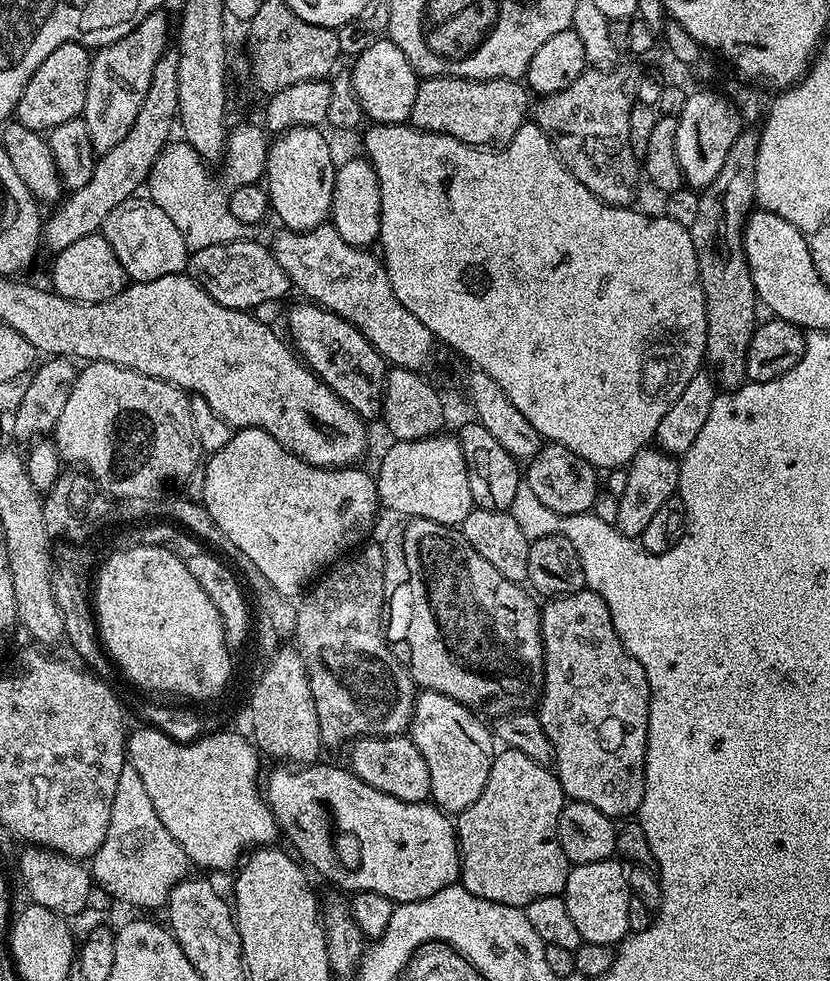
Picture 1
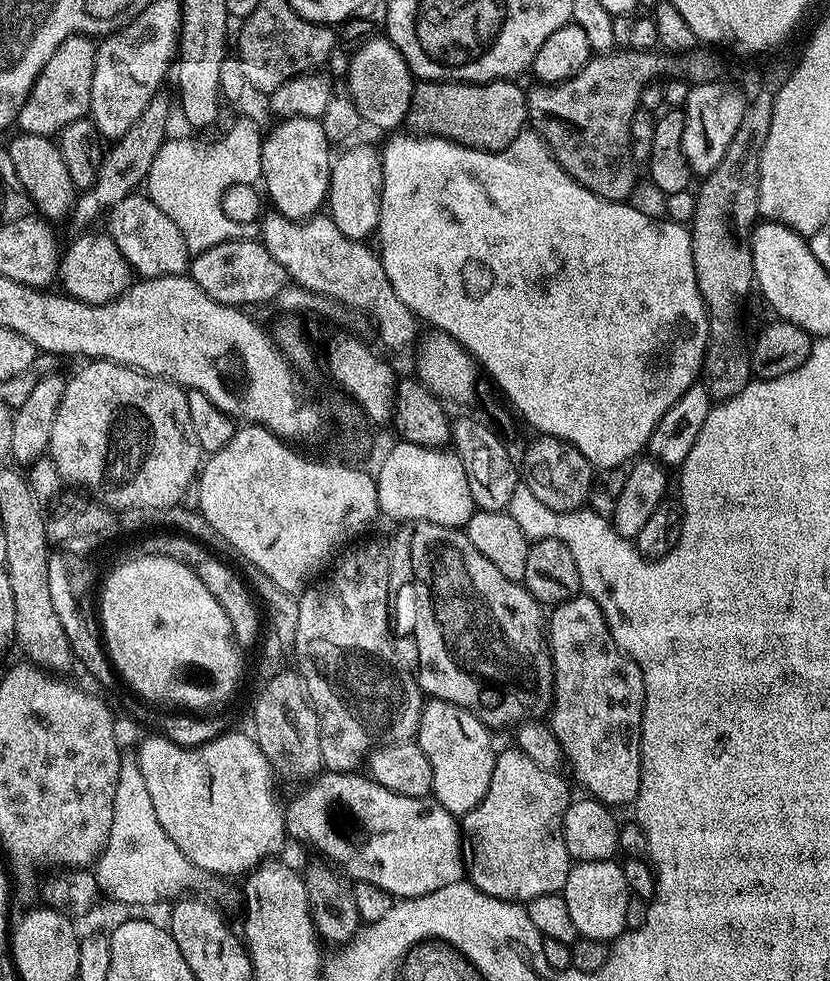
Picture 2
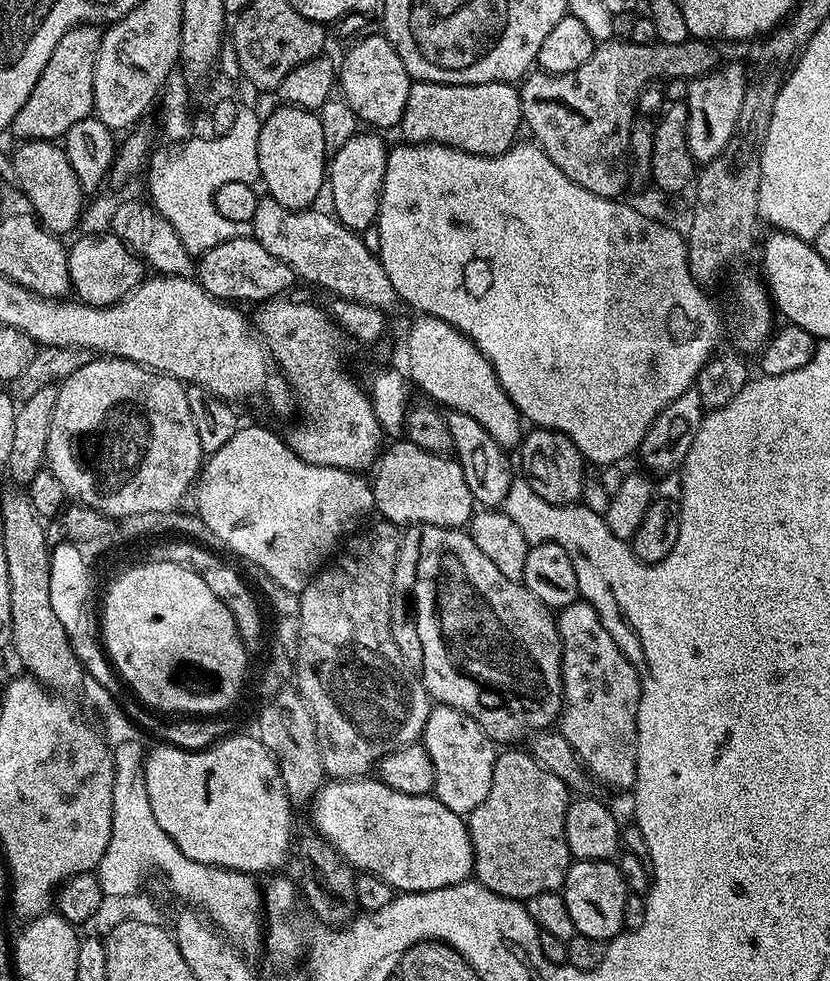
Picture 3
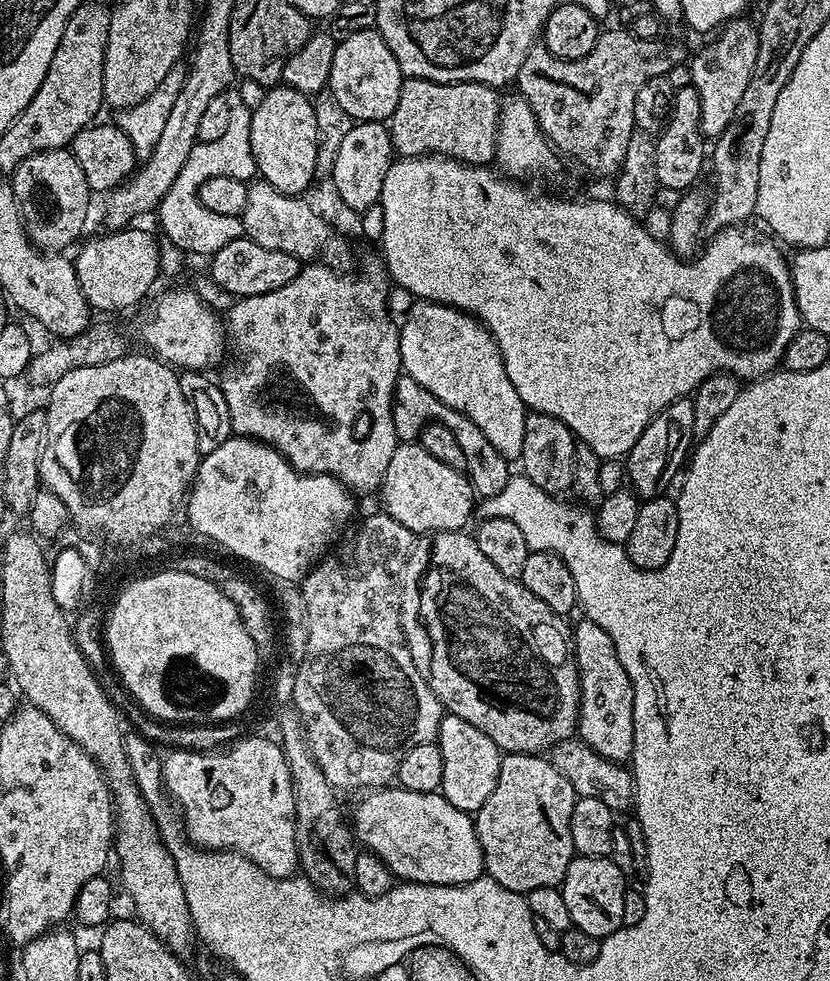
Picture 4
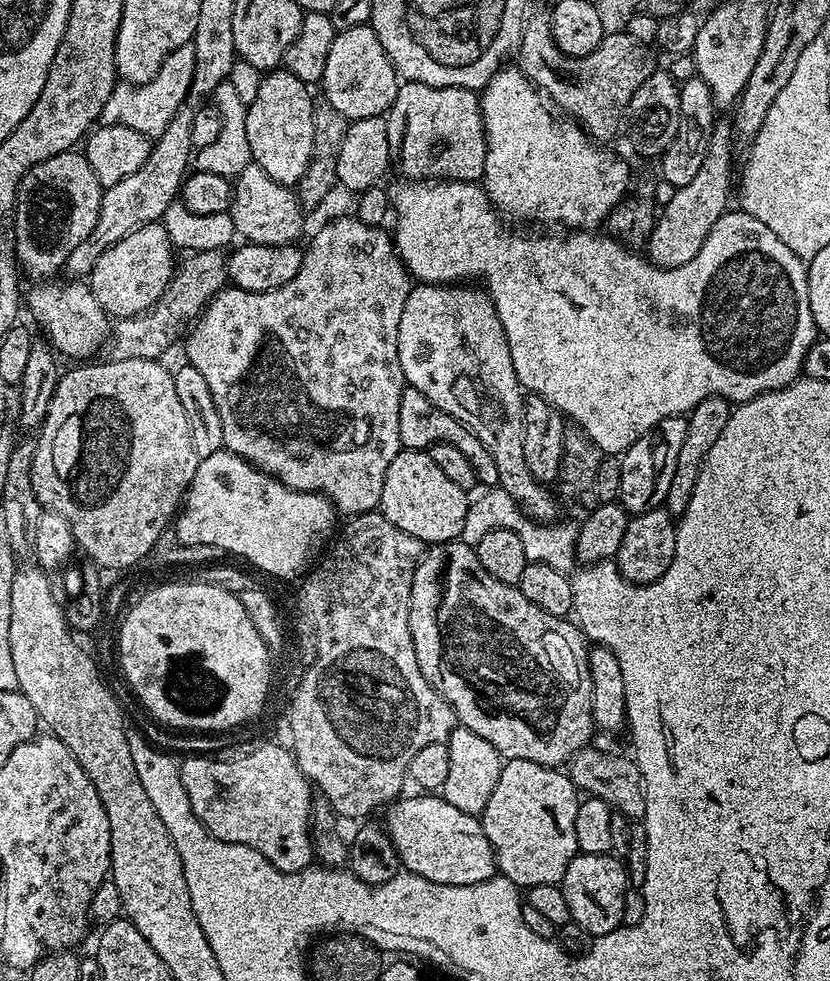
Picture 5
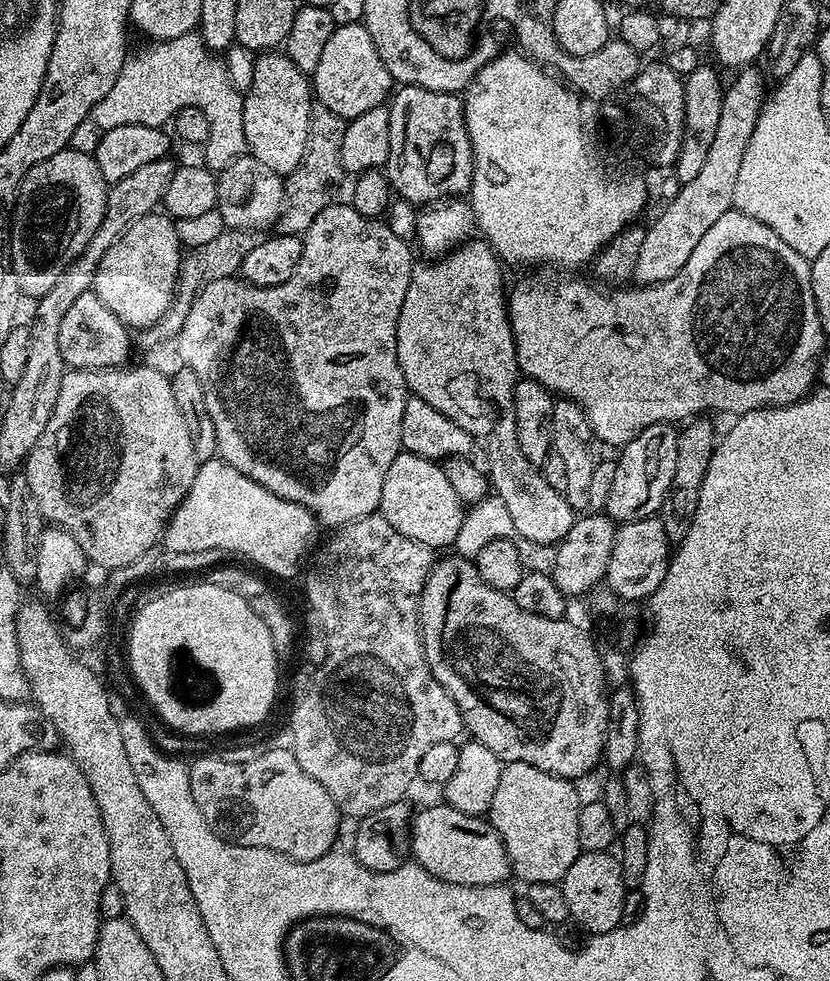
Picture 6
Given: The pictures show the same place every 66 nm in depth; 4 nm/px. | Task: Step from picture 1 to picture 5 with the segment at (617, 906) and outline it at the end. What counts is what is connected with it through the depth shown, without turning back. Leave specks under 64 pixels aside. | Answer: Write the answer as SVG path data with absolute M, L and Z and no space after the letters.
M580 852L566 866L562 887L570 905L571 923L582 926L594 938L621 927L622 902L630 891L630 881L627 867L615 855Z

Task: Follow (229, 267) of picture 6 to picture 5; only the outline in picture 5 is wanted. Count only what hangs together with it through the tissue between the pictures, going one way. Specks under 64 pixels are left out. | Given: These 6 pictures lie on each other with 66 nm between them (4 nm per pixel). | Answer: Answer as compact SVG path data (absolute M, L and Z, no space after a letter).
M208 249L205 252L192 252L184 256L185 260L179 261L178 267L172 273L172 281L166 286L166 290L160 296L160 300L154 307L139 316L122 316L111 325L110 339L105 343L102 352L109 360L129 360L130 358L142 358L143 360L160 360L163 352L181 336L189 327L190 322L195 321L203 312L209 300L229 283L226 256L221 249Z

